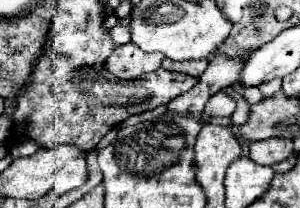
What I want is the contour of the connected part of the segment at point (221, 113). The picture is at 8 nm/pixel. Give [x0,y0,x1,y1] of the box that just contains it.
[200,93,236,123]

